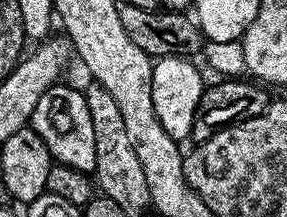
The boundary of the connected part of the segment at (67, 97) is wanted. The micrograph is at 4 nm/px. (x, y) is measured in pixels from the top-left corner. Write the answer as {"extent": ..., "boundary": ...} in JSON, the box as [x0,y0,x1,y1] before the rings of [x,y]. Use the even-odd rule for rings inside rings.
{"extent":[30,84,96,172],"boundary":[[[55,84],[40,96],[36,112],[32,112],[30,126],[48,144],[48,152],[55,163],[71,166],[74,170],[93,172],[96,168],[96,132],[92,128],[92,116],[88,116],[88,104],[81,89]]]}

